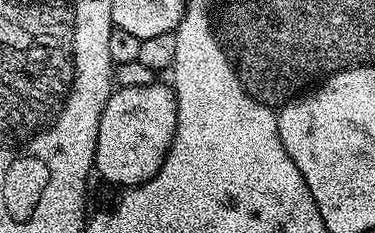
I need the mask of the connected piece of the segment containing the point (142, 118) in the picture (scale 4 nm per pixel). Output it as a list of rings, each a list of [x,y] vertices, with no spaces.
[[[171,85],[113,89],[99,122],[93,162],[95,173],[110,184],[120,184],[122,188],[148,182],[164,163],[176,126],[176,95]]]

